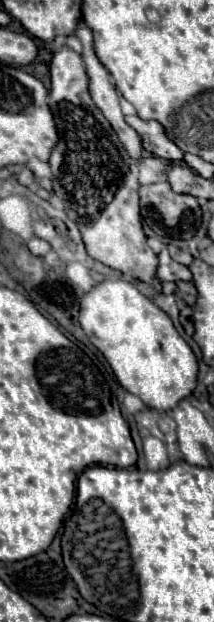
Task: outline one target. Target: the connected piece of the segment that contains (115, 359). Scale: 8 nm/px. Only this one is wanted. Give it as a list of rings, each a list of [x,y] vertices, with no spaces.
[[[106,278],[80,300],[80,326],[88,340],[104,354],[118,382],[152,410],[172,410],[196,388],[198,362],[192,348],[178,334],[172,320],[132,282]]]

